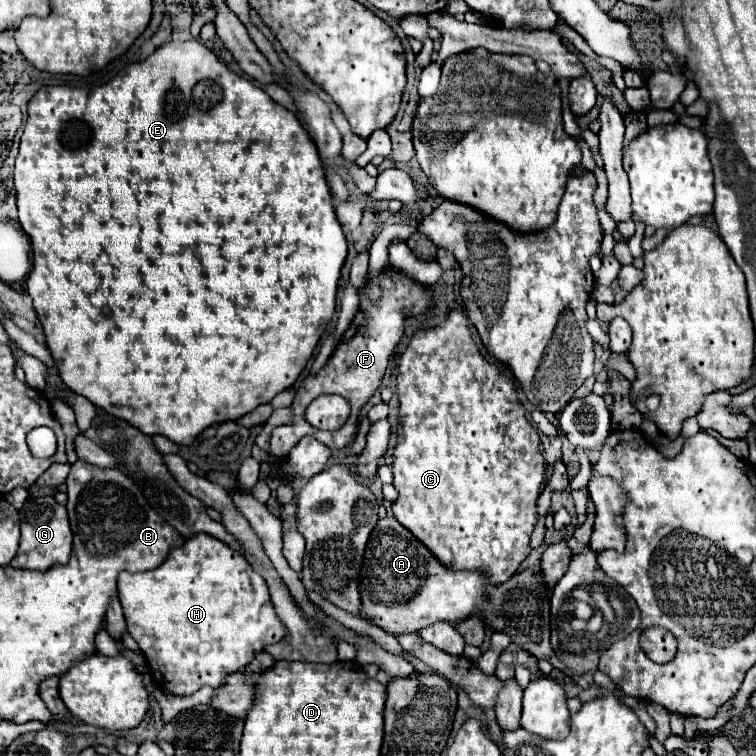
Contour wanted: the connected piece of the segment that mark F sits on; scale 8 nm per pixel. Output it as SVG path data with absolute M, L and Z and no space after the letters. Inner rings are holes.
M386 268L380 274L378 282L382 286L382 300L376 304L370 304L364 298L364 294L360 294L360 310L354 316L350 328L344 332L334 354L328 358L326 366L316 376L308 376L304 380L304 384L296 391L292 403L296 422L292 426L278 426L272 430L272 436L270 436L270 454L272 456L276 456L276 458L288 456L292 446L296 446L298 440L306 434L316 436L328 448L342 448L354 438L354 434L358 430L358 426L356 426L358 412L370 400L370 396L376 392L376 388L380 386L382 376L388 366L388 360L404 334L402 318L410 316L410 314L420 314L432 304L432 292L428 292L420 282L412 280L410 276L406 276L402 272L392 272L392 268ZM310 394L338 394L338 396L342 396L350 404L350 416L348 416L346 424L338 430L322 432L322 430L314 428L310 422L306 422L304 412L306 412L308 404L312 402L312 398L308 398Z

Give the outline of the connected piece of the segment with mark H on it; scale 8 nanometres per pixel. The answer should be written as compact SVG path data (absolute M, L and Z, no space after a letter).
M208 534L188 538L182 548L170 550L164 564L154 570L140 574L122 572L118 576L118 598L128 632L146 654L154 680L174 696L192 696L202 686L224 686L228 674L242 670L264 646L280 642L288 632L276 616L264 578L242 554Z

